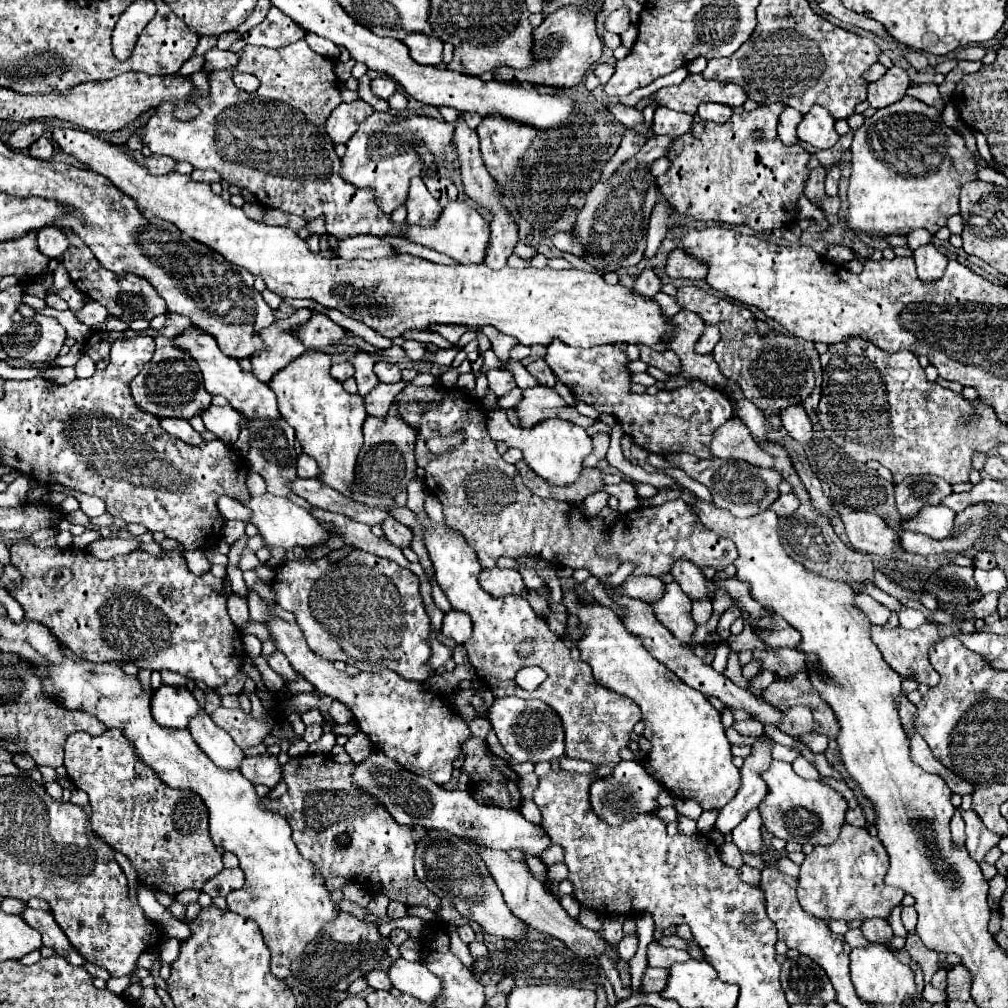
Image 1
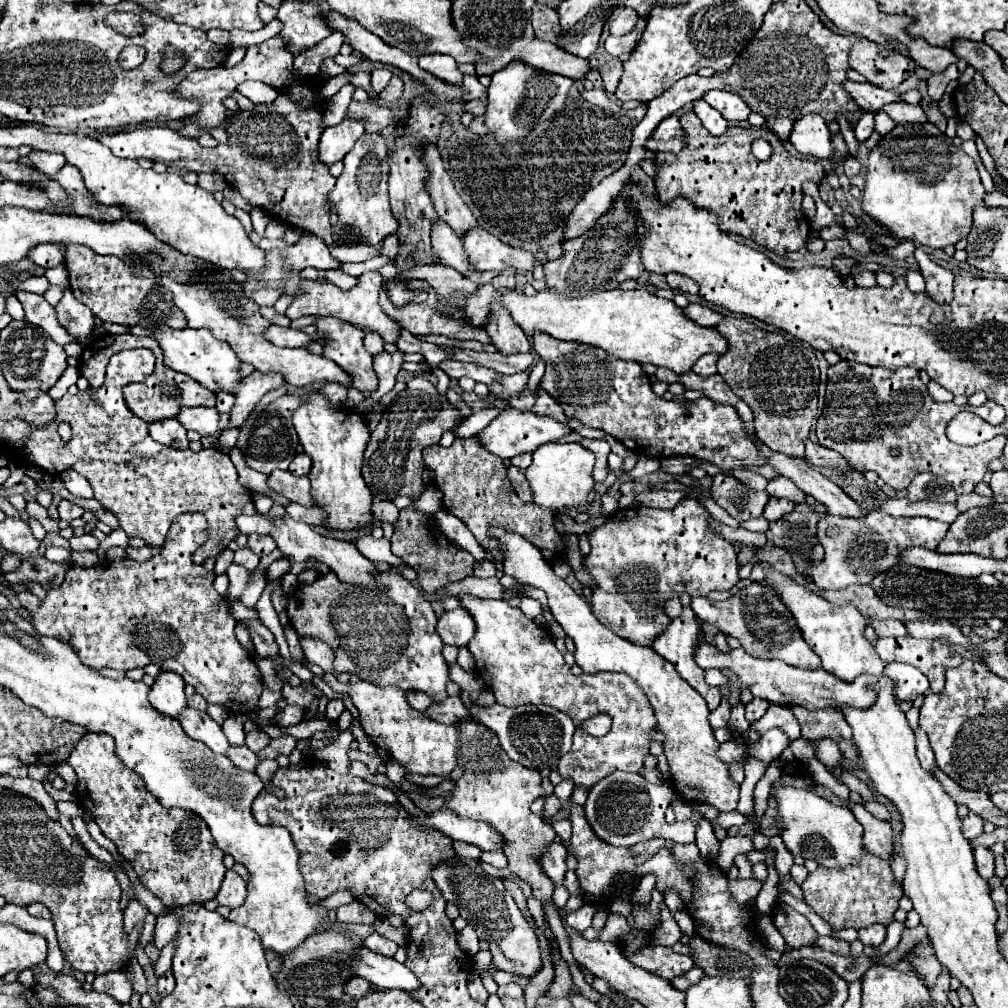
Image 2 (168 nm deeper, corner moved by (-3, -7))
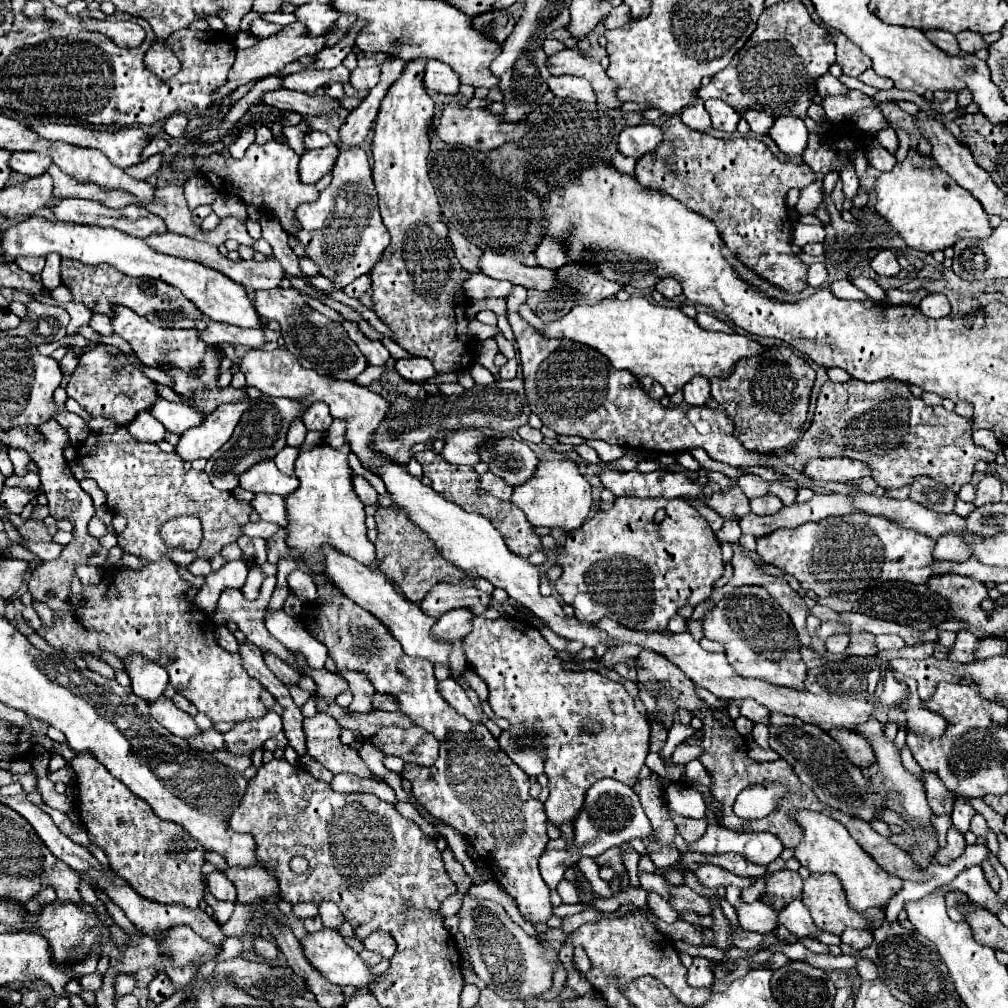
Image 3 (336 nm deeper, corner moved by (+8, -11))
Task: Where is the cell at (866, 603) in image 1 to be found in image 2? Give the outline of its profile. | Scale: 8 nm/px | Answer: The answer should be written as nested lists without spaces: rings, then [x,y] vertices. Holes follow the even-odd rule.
[[[872,620],[870,626],[876,630],[878,638],[886,638],[886,636],[904,636],[906,628],[900,620]]]

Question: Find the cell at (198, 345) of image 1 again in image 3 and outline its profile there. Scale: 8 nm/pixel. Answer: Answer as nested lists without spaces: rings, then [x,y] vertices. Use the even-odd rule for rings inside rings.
[[[117,306],[113,308],[113,318],[111,318],[111,326],[115,330],[117,336],[123,336],[133,352],[139,356],[139,360],[147,366],[157,366],[157,362],[169,362],[171,366],[181,368],[183,372],[201,372],[201,358],[205,354],[205,342],[199,340],[197,330],[171,330],[171,328],[161,328],[151,324],[149,320],[145,320],[143,316],[137,316],[133,310],[125,308],[125,306]]]

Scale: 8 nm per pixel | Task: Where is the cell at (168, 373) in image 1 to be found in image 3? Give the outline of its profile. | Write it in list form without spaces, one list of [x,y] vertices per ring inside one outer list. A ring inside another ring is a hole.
[[[101,344],[99,348],[81,354],[79,364],[71,376],[71,382],[67,384],[67,394],[69,398],[77,400],[79,406],[83,406],[91,416],[103,416],[103,418],[113,418],[119,426],[129,424],[141,410],[149,410],[159,394],[155,392],[155,382],[149,380],[137,366],[133,364],[119,364],[115,360],[127,360],[125,354],[109,354],[105,352],[105,346]]]

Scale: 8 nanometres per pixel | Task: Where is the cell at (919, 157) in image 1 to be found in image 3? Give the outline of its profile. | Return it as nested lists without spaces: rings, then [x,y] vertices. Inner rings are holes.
[[[909,150],[901,166],[895,166],[893,172],[883,172],[877,178],[875,194],[877,212],[887,218],[891,228],[901,234],[909,248],[915,250],[945,250],[961,238],[985,238],[993,232],[981,202],[941,172],[931,156],[921,156],[917,150]]]

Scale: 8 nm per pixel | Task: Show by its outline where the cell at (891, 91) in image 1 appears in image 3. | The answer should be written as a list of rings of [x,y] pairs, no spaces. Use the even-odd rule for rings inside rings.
[[[829,72],[825,76],[821,76],[821,80],[817,80],[817,92],[819,96],[827,96],[827,94],[845,94],[847,88],[837,80],[833,78]]]

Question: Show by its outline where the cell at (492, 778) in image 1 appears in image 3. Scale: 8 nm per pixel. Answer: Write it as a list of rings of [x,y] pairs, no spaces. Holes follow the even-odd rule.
[[[335,592],[331,602],[319,604],[319,600],[317,600],[317,604],[313,608],[319,612],[315,618],[315,622],[319,624],[317,638],[327,646],[337,668],[365,672],[377,692],[391,694],[399,704],[399,712],[413,718],[415,726],[425,728],[441,742],[439,758],[435,760],[433,766],[429,766],[429,768],[421,768],[415,764],[403,766],[401,776],[413,784],[411,794],[415,796],[415,800],[419,804],[423,804],[431,816],[457,828],[467,838],[467,842],[475,848],[475,852],[485,856],[495,880],[507,890],[507,894],[511,894],[515,898],[525,920],[529,920],[533,924],[535,922],[545,924],[547,918],[551,916],[551,900],[549,900],[549,888],[539,874],[537,862],[549,842],[547,816],[545,816],[543,804],[539,800],[531,798],[531,794],[529,794],[529,776],[517,764],[513,764],[513,760],[509,760],[509,756],[505,756],[505,752],[501,752],[497,740],[483,724],[473,724],[473,722],[465,720],[465,716],[453,712],[453,708],[441,698],[441,694],[437,690],[437,680],[433,676],[433,664],[429,664],[429,660],[425,660],[425,658],[407,656],[403,652],[401,644],[389,634],[389,630],[373,614],[369,614],[367,610],[361,610],[355,602],[351,602],[347,596],[339,594],[339,592]]]

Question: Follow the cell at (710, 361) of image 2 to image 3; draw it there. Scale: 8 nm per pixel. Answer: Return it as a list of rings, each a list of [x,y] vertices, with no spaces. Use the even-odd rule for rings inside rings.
[[[695,376],[689,384],[683,388],[685,402],[691,406],[705,406],[705,402],[711,398],[709,394],[709,380],[703,376]]]

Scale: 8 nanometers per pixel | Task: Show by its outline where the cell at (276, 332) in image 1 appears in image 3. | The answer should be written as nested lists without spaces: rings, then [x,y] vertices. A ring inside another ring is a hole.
[[[247,400],[237,404],[223,404],[203,420],[197,428],[191,428],[189,432],[183,432],[175,454],[181,456],[183,462],[193,462],[197,458],[211,458],[233,434],[241,414],[249,406]]]

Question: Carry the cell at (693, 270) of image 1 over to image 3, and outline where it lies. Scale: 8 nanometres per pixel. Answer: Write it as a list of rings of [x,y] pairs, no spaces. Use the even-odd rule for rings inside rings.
[[[663,278],[657,282],[655,290],[659,290],[665,298],[675,298],[681,294],[681,284],[675,278]]]

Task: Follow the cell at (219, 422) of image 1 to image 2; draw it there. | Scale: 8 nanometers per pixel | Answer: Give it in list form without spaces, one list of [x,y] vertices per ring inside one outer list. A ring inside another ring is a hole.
[[[182,408],[176,418],[186,430],[196,430],[200,436],[220,434],[220,414],[216,408]]]

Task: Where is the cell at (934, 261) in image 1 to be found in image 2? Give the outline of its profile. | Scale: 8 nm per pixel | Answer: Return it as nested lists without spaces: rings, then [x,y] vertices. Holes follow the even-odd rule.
[[[916,250],[914,258],[918,260],[920,272],[926,280],[926,292],[928,296],[932,296],[936,302],[940,304],[948,304],[952,302],[952,282],[954,282],[954,274],[942,266],[938,266],[936,262],[930,260],[930,256],[924,250]]]

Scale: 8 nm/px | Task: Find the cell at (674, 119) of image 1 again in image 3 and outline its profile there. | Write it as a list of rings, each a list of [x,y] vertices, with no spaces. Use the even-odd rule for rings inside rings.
[[[639,124],[633,128],[623,128],[623,132],[619,134],[619,152],[631,158],[641,158],[647,152],[653,152],[659,142],[661,142],[663,134],[661,128],[655,124]]]

